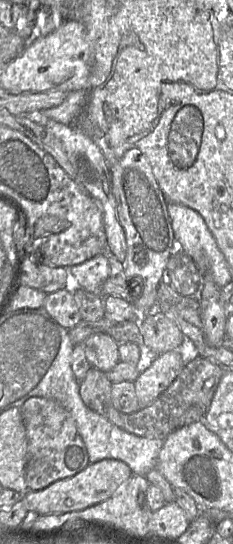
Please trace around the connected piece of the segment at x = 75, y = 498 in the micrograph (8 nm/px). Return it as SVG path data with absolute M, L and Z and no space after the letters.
M103 459L89 465L74 476L57 480L39 491L29 491L22 496L28 511L39 515L62 514L83 510L110 498L117 489L133 475L130 467L123 461Z

